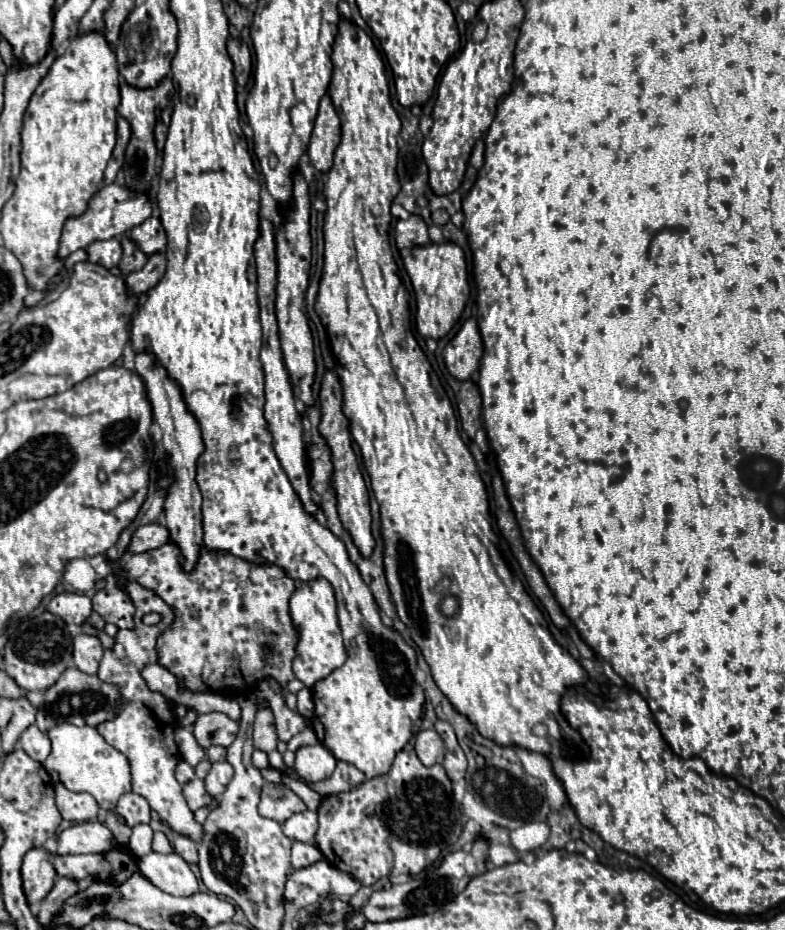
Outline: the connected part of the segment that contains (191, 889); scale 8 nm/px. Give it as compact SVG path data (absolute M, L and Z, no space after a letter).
M150 852L140 858L138 868L156 888L168 894L188 896L198 892L198 880L194 872L186 864L186 860L176 852L172 854Z

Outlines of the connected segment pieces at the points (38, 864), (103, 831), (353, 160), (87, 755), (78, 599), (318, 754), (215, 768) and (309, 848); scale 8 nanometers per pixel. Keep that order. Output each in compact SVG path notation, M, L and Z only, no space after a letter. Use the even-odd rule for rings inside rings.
M32 848L24 856L22 864L22 886L28 902L44 900L52 890L56 880L56 870L50 862L50 852L46 848Z
M82 822L66 828L58 838L58 854L106 854L118 846L102 822Z
M342 18L340 24L338 24L338 34L336 34L336 40L334 40L334 46L332 46L332 62L334 62L334 76L332 76L332 82L330 82L330 96L332 96L332 100L336 104L334 108L336 108L336 112L340 116L342 140L338 144L336 152L334 152L334 166L328 172L328 180L324 184L324 196L326 196L328 210L324 214L324 270L322 270L322 280L320 280L318 300L316 300L316 312L318 312L322 324L328 330L328 338L330 338L334 356L338 360L338 376L340 376L342 390L344 390L342 410L344 410L346 418L350 420L352 436L354 436L354 440L358 442L358 446L362 450L362 460L364 460L364 466L366 466L366 470L370 474L374 496L376 496L376 500L380 504L382 536L384 536L384 544L386 544L386 550L384 550L384 568L386 568L386 580L388 580L394 604L398 608L398 616L408 626L412 640L420 646L426 662L430 664L430 672L432 672L432 678L438 684L438 688L446 694L446 698L452 702L452 706L456 706L456 710L460 710L462 714L468 714L468 718L472 718L472 722L476 724L476 728L480 730L480 734L484 734L486 738L492 738L494 742L500 742L502 746L518 744L518 746L524 746L524 748L540 752L540 754L554 754L554 756L568 756L568 758L582 756L582 754L586 754L586 748L582 746L582 738L576 734L576 730L572 730L568 726L568 722L564 720L564 716L560 714L560 698L566 692L566 688L572 686L572 684L586 684L592 692L598 692L598 694L602 690L588 680L586 670L570 656L570 652L566 648L558 646L558 642L554 640L554 636L548 630L548 622L546 622L544 614L534 604L534 600L526 592L524 584L506 566L506 562L504 562L504 558L500 554L500 538L498 538L498 534L492 528L488 494L486 494L484 482L482 482L482 478L478 474L476 462L474 462L470 450L466 448L466 444L462 442L458 418L452 402L446 396L446 392L442 390L442 386L430 380L430 364L428 364L424 352L418 348L416 338L410 332L408 292L406 292L406 288L402 286L402 282L398 278L398 266L394 262L394 256L392 256L392 250L390 250L390 240L388 240L388 228L390 228L390 220L392 220L392 216L390 216L390 204L392 204L394 196L400 190L396 173L400 118L396 114L396 110L392 108L392 102L390 102L388 80L384 76L384 62L382 62L376 46L374 46L374 42L370 40L370 36L362 28L358 28L354 22L346 20L346 18ZM444 576L450 578L450 582L452 582L450 584L450 594L456 596L456 600L458 600L458 612L452 618L448 618L448 616L444 616L440 612L440 600L442 600L442 596L440 594L432 594L432 588Z
M54 726L48 732L48 738L52 740L52 752L46 758L44 766L58 772L60 782L72 790L72 792L88 792L96 798L100 808L104 812L116 812L116 802L122 794L132 790L132 774L128 766L128 758L118 752L114 746L110 746L96 728L92 726Z
M62 592L50 600L48 608L66 624L84 624L92 614L92 600L86 594Z
M303 746L295 752L294 768L300 778L308 782L320 782L334 772L336 760L322 746Z
M216 762L216 764L212 764L212 770L210 770L208 776L204 778L208 794L210 794L210 796L222 794L222 792L226 790L228 782L232 780L232 774L234 774L232 764L228 764L228 762Z
M292 842L292 866L300 868L300 866L310 866L312 862L322 860L324 856L320 854L320 850L314 844L306 844L306 842Z

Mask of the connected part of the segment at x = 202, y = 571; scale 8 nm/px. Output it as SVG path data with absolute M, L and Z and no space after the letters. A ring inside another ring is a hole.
M168 542L158 550L132 554L126 562L126 570L126 580L152 588L176 614L174 624L158 638L158 662L176 678L182 678L184 688L202 692L224 690L224 694L236 696L248 694L256 678L262 678L264 674L272 674L282 686L294 678L292 658L296 654L296 630L292 630L292 620L288 618L288 598L292 596L294 580L290 580L278 566L256 566L224 552L204 550L204 554L200 554L200 566L196 566L192 574L184 574L184 568L180 566L180 550ZM256 626L264 626L264 630L276 634L276 650L280 650L276 658L264 658L264 650L260 650L264 638L260 638Z

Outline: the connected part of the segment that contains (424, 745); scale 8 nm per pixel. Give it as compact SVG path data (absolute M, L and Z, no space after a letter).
M420 730L416 734L416 754L424 766L434 766L444 762L446 754L446 744L436 734L436 730Z

